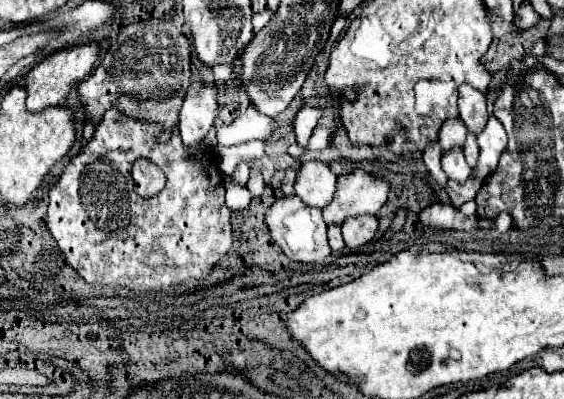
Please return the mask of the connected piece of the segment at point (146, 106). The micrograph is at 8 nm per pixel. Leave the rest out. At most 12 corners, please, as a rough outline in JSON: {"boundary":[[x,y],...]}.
{"boundary":[[166,21],[124,27],[76,83],[86,119],[116,107],[178,123],[190,41]]}

